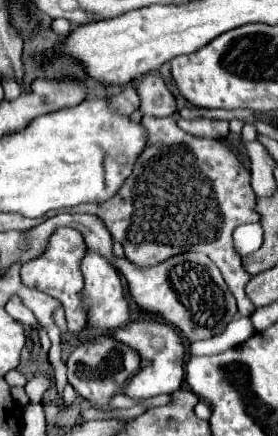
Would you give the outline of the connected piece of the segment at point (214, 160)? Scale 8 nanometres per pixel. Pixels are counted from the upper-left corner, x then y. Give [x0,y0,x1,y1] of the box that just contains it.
[67,116,259,316]

